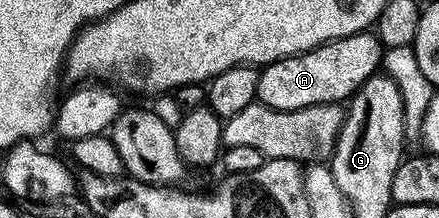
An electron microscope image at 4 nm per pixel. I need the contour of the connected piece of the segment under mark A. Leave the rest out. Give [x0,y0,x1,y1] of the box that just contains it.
[256,31,384,111]

